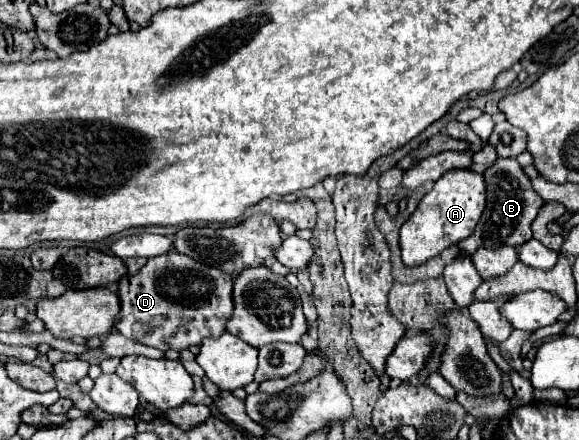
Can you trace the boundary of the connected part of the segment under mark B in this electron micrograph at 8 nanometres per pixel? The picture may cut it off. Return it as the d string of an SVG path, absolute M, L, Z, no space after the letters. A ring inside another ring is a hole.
M496 159L494 165L490 165L484 171L486 187L488 187L488 205L484 209L484 217L480 219L480 225L476 227L476 233L458 245L458 253L472 255L478 249L498 249L504 245L516 247L532 239L532 221L538 215L538 209L544 205L542 197L532 189L530 177L524 175L522 167L516 159Z

